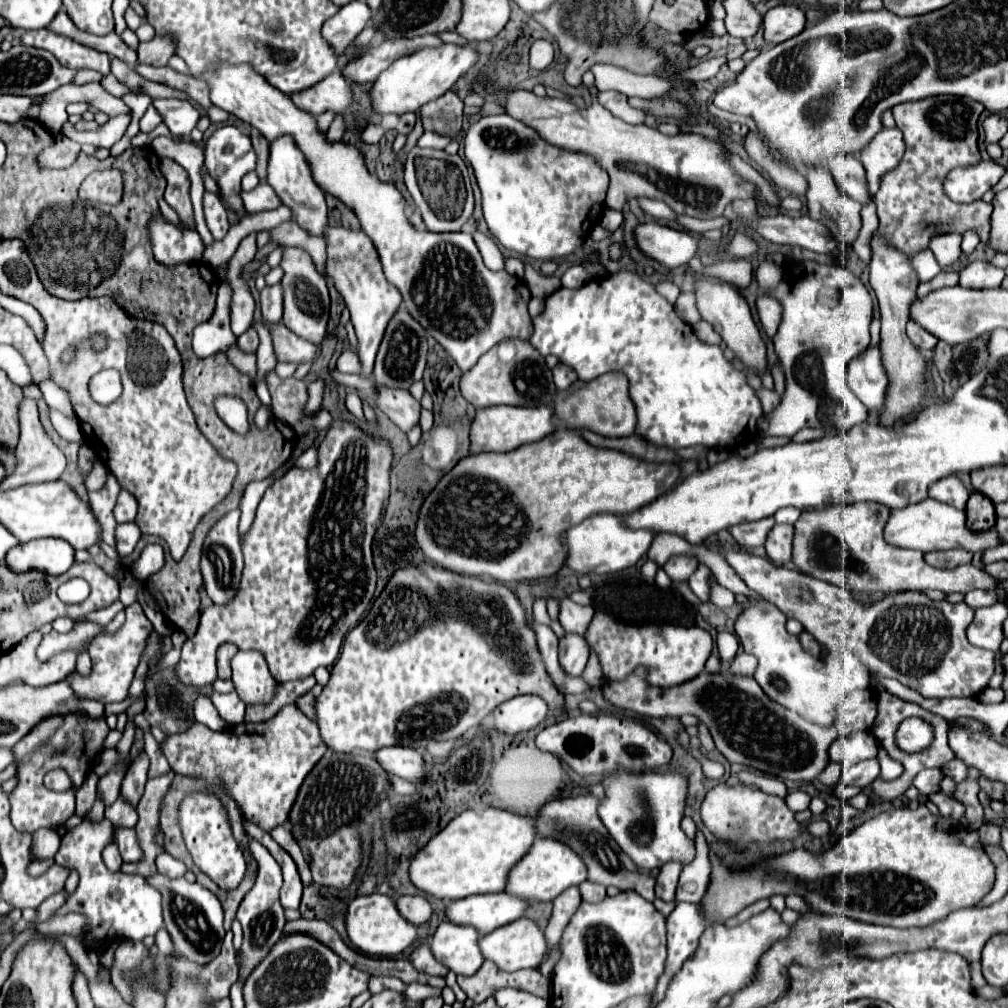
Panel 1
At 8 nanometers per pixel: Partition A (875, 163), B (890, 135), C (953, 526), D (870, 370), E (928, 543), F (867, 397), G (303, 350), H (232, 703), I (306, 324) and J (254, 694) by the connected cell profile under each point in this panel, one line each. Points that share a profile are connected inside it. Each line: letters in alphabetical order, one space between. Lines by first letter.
A B
C E
D F
G
H
I
J

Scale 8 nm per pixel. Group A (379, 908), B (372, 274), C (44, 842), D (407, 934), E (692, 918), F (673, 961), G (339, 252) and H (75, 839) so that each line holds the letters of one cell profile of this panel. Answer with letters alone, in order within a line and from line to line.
A D
B G
C
E F
H

